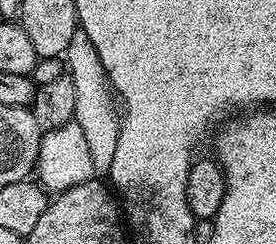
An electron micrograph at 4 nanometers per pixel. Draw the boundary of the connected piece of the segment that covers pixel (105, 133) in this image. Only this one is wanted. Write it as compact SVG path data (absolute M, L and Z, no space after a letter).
M75 29L73 36L69 39L69 47L66 49L63 59L67 75L73 79L73 87L76 88L74 121L84 132L85 143L88 144L95 172L103 173L101 175L108 174L112 167L114 152L117 151L120 118L110 82L107 80L107 73L101 65L100 56L97 55L96 48L83 29Z

